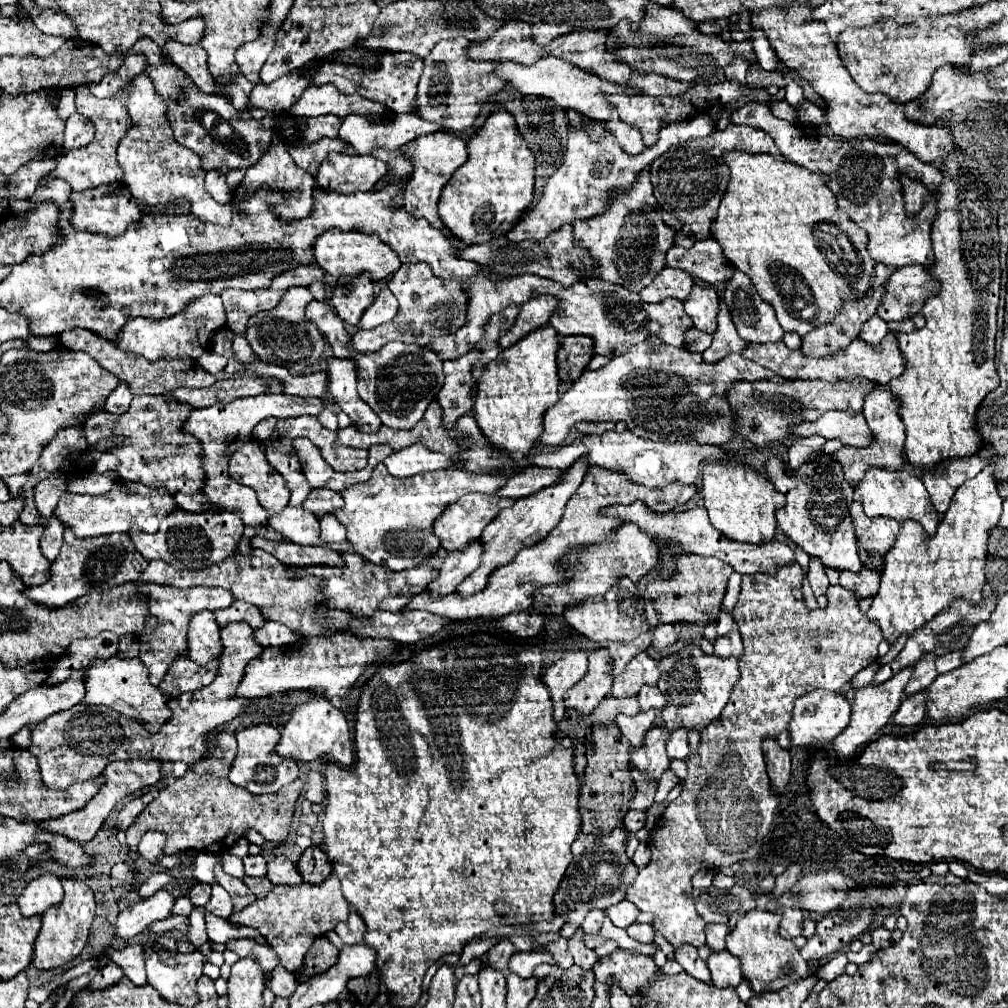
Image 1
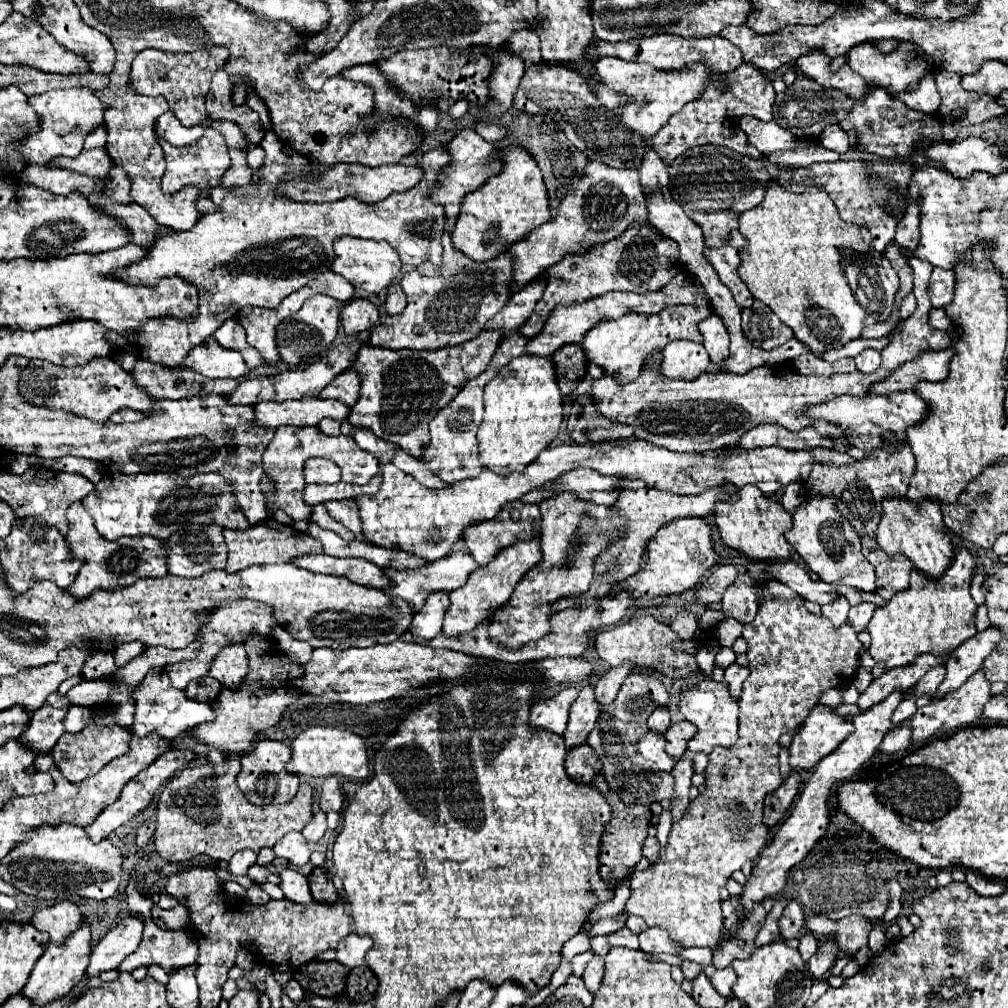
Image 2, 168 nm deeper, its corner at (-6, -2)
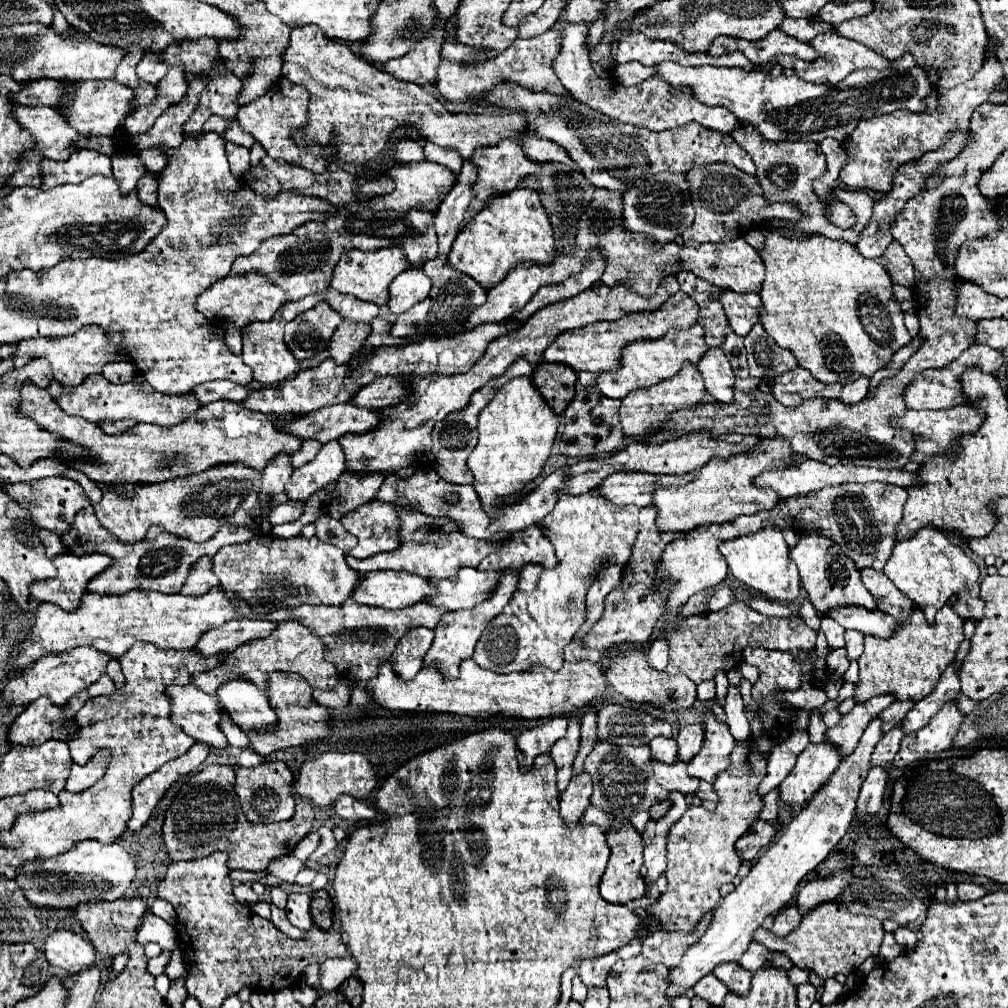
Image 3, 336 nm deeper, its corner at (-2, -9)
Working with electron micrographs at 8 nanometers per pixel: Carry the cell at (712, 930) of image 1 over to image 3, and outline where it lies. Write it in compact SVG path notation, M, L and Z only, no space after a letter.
M736 963L718 965L718 967L714 969L714 975L716 975L732 993L748 995L748 991L750 991L750 981L752 981L752 973L744 971L740 965L736 965Z

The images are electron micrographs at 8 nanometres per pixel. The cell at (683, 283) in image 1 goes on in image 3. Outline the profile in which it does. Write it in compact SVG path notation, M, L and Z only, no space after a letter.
M678 291L672 295L658 311L654 313L636 313L636 315L626 315L620 321L614 323L594 323L590 327L582 327L576 331L566 331L556 339L546 351L544 351L544 361L550 363L562 363L568 365L576 371L616 371L620 369L620 359L622 351L628 343L640 341L640 339L660 339L666 335L668 329L684 329L692 327L698 319L698 307L684 291Z

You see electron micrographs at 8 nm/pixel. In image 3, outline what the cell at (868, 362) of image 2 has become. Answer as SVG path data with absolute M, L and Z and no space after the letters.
M860 377L854 383L844 385L840 401L844 401L846 405L854 405L854 403L860 403L866 397L866 393L868 393L868 379Z

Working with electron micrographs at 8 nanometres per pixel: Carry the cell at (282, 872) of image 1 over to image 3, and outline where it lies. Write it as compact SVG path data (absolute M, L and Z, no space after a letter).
M290 893L288 895L288 907L286 907L288 921L302 931L306 931L314 925L310 919L310 901L312 901L312 897L306 893Z

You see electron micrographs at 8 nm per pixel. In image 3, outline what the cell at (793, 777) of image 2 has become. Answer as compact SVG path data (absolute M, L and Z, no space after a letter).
M762 819L752 823L748 833L736 843L736 851L740 851L742 861L758 859L760 853L764 851L764 847L778 835L780 829L782 829L782 825L778 825L778 823L772 825L772 823L766 823Z

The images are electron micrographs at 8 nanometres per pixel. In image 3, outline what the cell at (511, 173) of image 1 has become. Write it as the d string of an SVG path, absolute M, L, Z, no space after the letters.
M516 189L506 195L498 195L484 207L456 237L448 263L452 269L478 281L484 289L498 285L508 271L524 261L538 265L552 263L556 255L554 231L550 219L540 203L540 197L532 189Z

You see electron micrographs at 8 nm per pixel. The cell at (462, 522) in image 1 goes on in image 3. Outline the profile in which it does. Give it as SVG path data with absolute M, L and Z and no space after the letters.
M528 527L524 531L512 533L512 541L502 545L496 553L490 553L478 565L480 571L504 571L508 567L520 571L524 565L536 563L542 567L554 567L556 555L552 543L540 531L540 527Z

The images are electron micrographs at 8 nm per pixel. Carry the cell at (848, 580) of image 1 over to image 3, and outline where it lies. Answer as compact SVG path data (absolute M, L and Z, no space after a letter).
M846 631L846 651L848 651L848 661L854 661L862 655L862 643L864 635L858 631Z

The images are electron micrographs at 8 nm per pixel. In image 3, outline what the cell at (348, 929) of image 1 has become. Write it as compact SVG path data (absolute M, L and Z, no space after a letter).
M352 957L344 959L328 959L320 965L320 981L318 981L318 997L336 991L348 977L356 971L356 961Z

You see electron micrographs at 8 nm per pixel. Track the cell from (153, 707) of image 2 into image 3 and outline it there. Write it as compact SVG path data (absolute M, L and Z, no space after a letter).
M174 685L168 687L168 699L172 703L172 721L192 739L204 741L214 749L228 747L226 735L220 731L220 715L226 709L214 695L202 693L194 685Z

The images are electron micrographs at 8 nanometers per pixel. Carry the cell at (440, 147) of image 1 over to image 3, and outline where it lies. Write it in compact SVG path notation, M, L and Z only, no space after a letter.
M504 139L496 147L476 149L472 161L478 167L478 181L474 185L474 193L476 193L476 199L480 199L480 201L490 201L494 195L510 193L510 191L514 191L518 187L518 183L522 179L540 173L540 163L532 161L524 153L524 147L522 147L522 143L518 139Z

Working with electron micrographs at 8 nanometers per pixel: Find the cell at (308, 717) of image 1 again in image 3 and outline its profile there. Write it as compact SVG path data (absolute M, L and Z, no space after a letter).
M328 751L320 755L318 759L308 759L300 767L300 777L294 785L294 791L300 797L312 799L314 807L320 811L326 811L330 805L336 803L336 799L346 793L356 799L368 799L376 787L376 775L370 765L370 761L362 753L334 753Z

